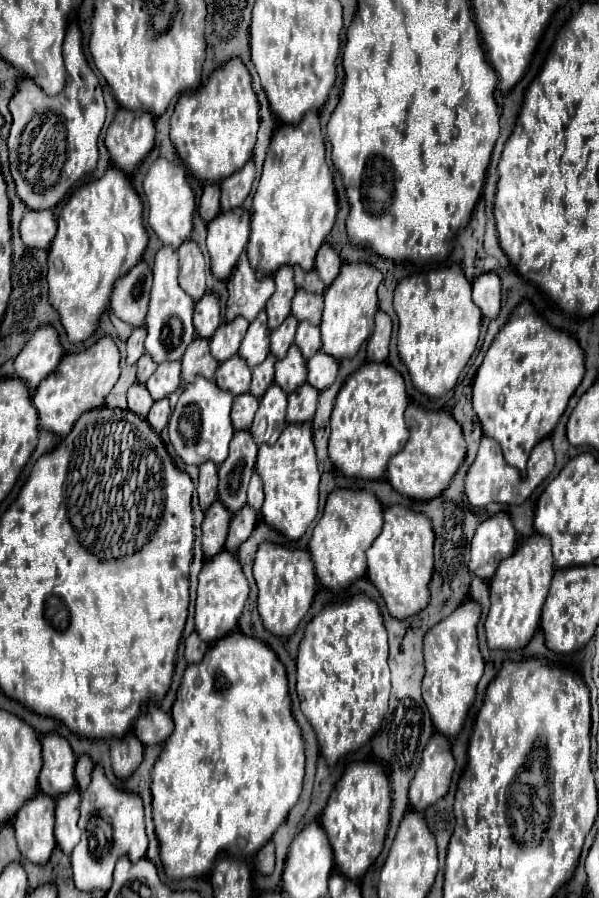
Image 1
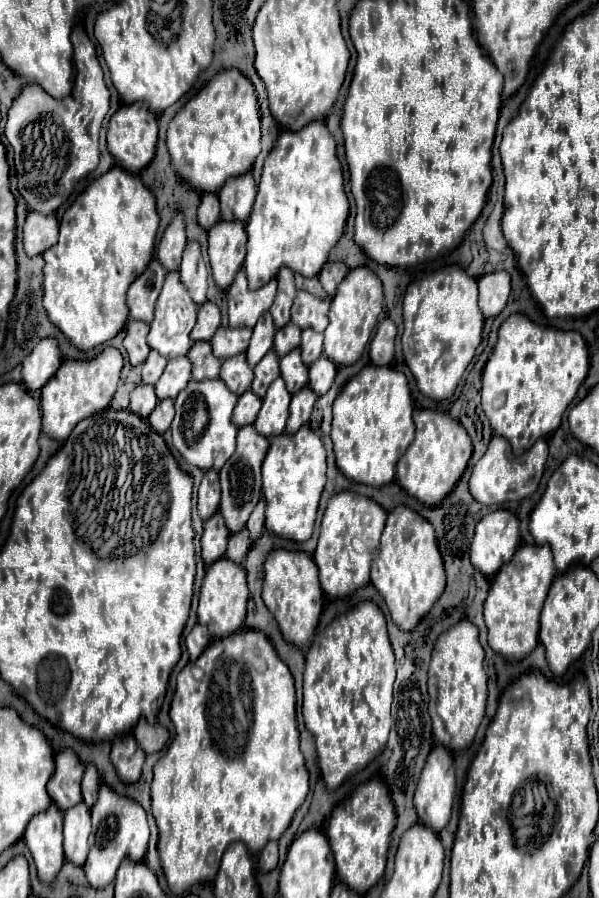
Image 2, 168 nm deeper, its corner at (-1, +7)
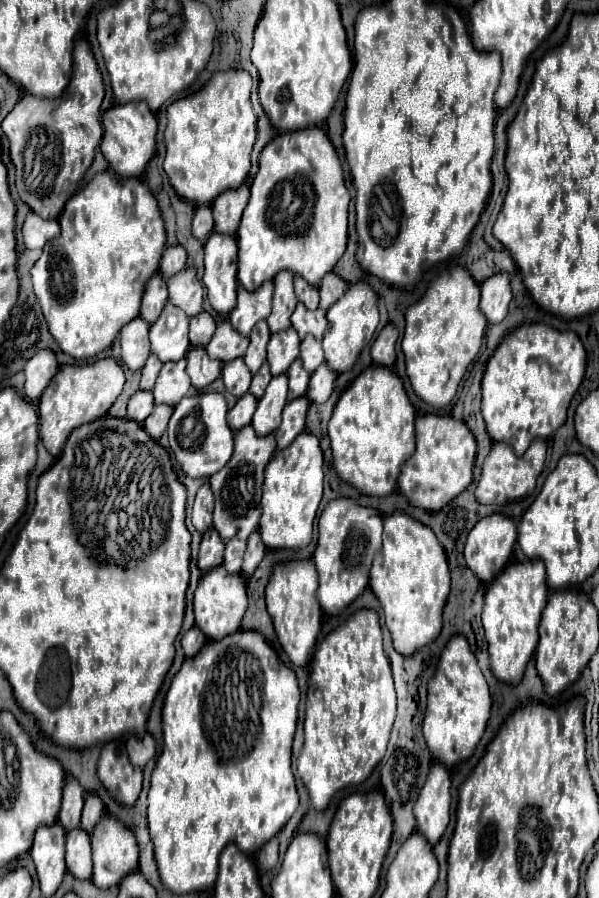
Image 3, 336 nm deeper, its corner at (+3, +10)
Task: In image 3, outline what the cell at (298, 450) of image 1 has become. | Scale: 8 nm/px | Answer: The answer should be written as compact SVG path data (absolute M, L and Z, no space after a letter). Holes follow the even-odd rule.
M300 433L284 451L276 451L266 467L260 537L266 549L304 549L312 543L314 519L322 501L324 489L324 457L320 451L320 439L312 433Z

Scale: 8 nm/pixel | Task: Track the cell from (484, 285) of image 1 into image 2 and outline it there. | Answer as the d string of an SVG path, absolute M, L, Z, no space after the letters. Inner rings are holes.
M492 272L478 278L478 290L480 290L480 308L486 318L498 316L506 300L510 296L510 274L508 272Z

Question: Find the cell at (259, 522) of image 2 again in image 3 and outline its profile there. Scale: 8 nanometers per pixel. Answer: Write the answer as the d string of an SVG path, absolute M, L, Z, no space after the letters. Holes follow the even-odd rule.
M254 531L254 533L250 535L250 539L248 539L248 549L246 549L244 561L242 561L242 575L244 575L246 579L252 577L252 573L256 571L258 563L260 563L262 557L264 557L264 553L266 553L266 547L264 547L264 543L262 543L262 539L260 539L260 533Z

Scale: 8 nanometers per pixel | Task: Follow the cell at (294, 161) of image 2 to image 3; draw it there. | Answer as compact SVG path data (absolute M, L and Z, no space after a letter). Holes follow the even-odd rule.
M320 127L282 133L260 153L260 169L238 229L238 283L254 293L280 271L292 271L310 285L320 285L348 243L348 203L340 159Z

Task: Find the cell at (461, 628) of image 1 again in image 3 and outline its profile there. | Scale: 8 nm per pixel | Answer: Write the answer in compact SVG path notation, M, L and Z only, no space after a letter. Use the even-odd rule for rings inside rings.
M454 635L450 639L450 643L446 645L440 657L438 669L428 685L428 691L430 697L422 721L422 731L432 757L446 767L470 759L486 729L492 699L490 699L488 683L478 667L476 655L470 651L466 637Z

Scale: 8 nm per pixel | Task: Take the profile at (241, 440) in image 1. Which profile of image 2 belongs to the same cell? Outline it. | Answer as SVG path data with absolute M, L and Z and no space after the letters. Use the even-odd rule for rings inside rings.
M242 426L238 430L236 438L236 452L234 456L222 466L220 470L220 484L222 484L222 500L220 500L220 512L226 520L228 530L234 534L244 528L252 508L256 506L258 498L262 496L262 476L260 466L264 460L264 454L268 450L268 438L260 436L254 426Z

